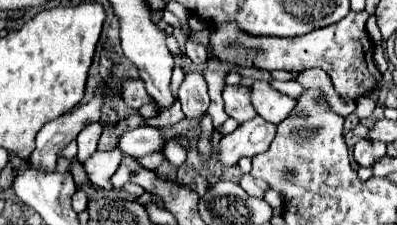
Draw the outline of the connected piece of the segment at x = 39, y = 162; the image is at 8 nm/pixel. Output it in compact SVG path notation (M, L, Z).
M97 94L89 104L73 108L71 112L47 122L37 134L37 148L31 154L33 166L43 168L45 172L53 172L57 162L57 152L69 142L73 142L87 124L99 120L101 104L103 104L103 94Z

